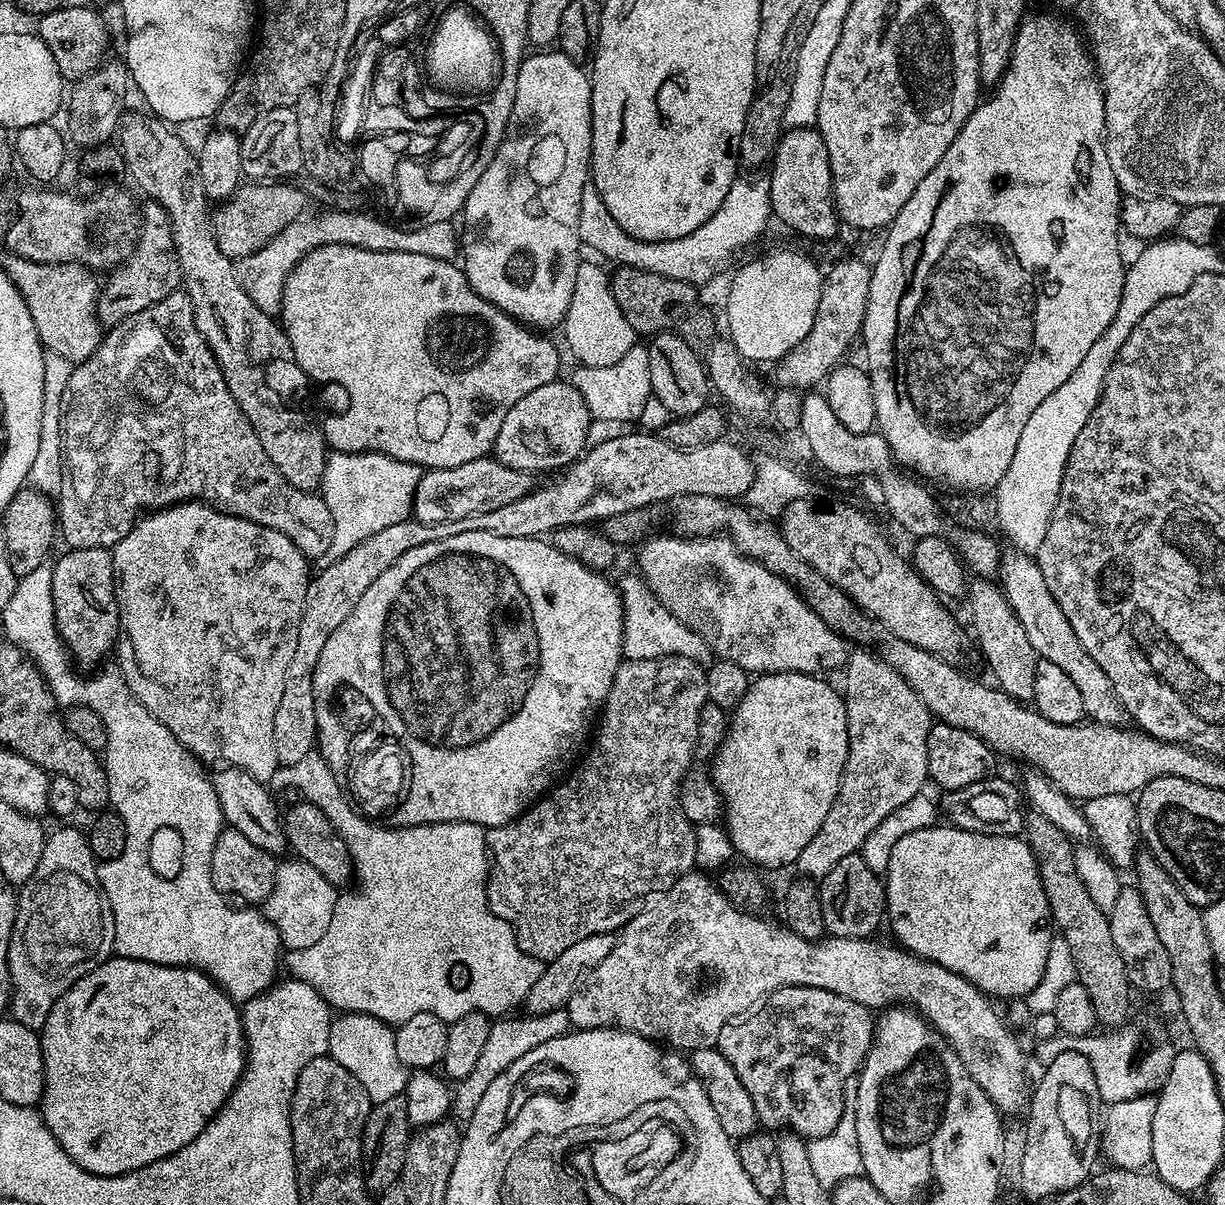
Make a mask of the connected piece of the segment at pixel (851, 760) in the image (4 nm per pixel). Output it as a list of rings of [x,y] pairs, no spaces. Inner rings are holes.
[[[853,651],[846,661],[846,673],[842,695],[846,710],[846,726],[848,727],[848,757],[844,773],[838,786],[838,794],[834,798],[834,806],[830,806],[830,814],[826,814],[826,822],[818,826],[818,834],[810,838],[810,846],[798,854],[794,865],[795,871],[804,878],[817,882],[823,880],[842,858],[857,855],[863,849],[866,838],[882,826],[882,822],[898,810],[898,806],[906,806],[910,798],[921,795],[925,791],[924,783],[929,783],[928,775],[928,731],[934,723],[934,717],[928,707],[918,698],[912,687],[906,682],[898,670],[894,670],[885,662],[883,655],[872,652]]]

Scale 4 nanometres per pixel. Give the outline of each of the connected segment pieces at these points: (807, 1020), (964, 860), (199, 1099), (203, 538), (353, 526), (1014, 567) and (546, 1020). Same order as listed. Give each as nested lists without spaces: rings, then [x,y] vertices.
[[[794,986],[793,988],[778,990],[773,996],[768,997],[755,1012],[743,1017],[739,1022],[727,1024],[718,1034],[716,1047],[724,1055],[726,1062],[730,1062],[730,1066],[734,1066],[734,1074],[738,1074],[742,1086],[746,1086],[746,1094],[750,1094],[750,1098],[754,1102],[757,1121],[765,1129],[796,1132],[799,1136],[803,1136],[805,1140],[810,1141],[814,1138],[822,1138],[826,1134],[830,1134],[834,1130],[834,1126],[838,1126],[838,1122],[842,1118],[846,1107],[844,1087],[847,1086],[848,1079],[850,1079],[850,1084],[853,1077],[864,1067],[864,1060],[868,1057],[868,1051],[872,1049],[873,1043],[874,1016],[869,1009],[864,1008],[861,1004],[854,1002],[850,998],[842,998],[842,994],[834,994],[830,990],[811,988],[810,986]]]
[[[933,826],[914,830],[910,834],[898,838],[898,842],[894,842],[894,850],[890,850],[886,869],[886,916],[889,921],[892,919],[892,932],[896,935],[895,943],[914,956],[932,960],[935,964],[941,964],[946,970],[958,973],[989,998],[997,998],[996,996],[1001,996],[1004,1000],[1012,1000],[1015,996],[1027,998],[1030,990],[1034,990],[1034,986],[1038,986],[1038,982],[1042,982],[1042,974],[1046,970],[1046,954],[1050,954],[1050,942],[1054,938],[1054,932],[1052,932],[1054,908],[1047,904],[1042,878],[1039,876],[1039,867],[1036,865],[1035,854],[1030,844],[1027,839],[1016,834],[991,836],[990,834],[967,832],[951,826],[940,827]]]
[[[125,956],[105,960],[90,974],[74,982],[74,986],[66,990],[58,1002],[54,1002],[54,1010],[50,1010],[50,1018],[46,1018],[38,1035],[44,1059],[44,1093],[38,1105],[40,1116],[46,1122],[50,1134],[58,1138],[58,1146],[62,1146],[62,1150],[70,1154],[78,1166],[99,1176],[121,1176],[127,1172],[137,1172],[158,1162],[161,1156],[173,1156],[182,1150],[182,1146],[194,1142],[194,1138],[202,1134],[202,1130],[228,1101],[229,1094],[235,1090],[240,1075],[244,1073],[246,1063],[241,1009],[205,972],[196,968],[175,968],[145,960],[131,960]]]
[[[203,502],[173,504],[171,508],[141,515],[133,524],[130,534],[126,534],[126,538],[111,549],[111,553],[112,578],[116,581],[116,604],[120,607],[122,633],[118,641],[118,671],[128,683],[132,697],[146,706],[146,710],[150,710],[150,714],[154,714],[154,718],[158,718],[158,722],[162,722],[162,726],[166,726],[166,730],[178,738],[181,749],[187,750],[193,757],[201,761],[221,760],[221,765],[244,768],[246,774],[256,780],[268,782],[278,767],[274,750],[274,710],[278,710],[278,702],[282,702],[286,670],[290,670],[290,662],[294,662],[294,646],[298,646],[298,626],[310,579],[309,557],[300,553],[298,546],[294,546],[286,534],[243,520],[240,516],[232,516]]]
[[[333,451],[324,468],[322,485],[322,495],[330,510],[330,518],[334,518],[334,537],[336,537],[336,544],[330,544],[332,552],[326,552],[328,556],[342,558],[342,554],[350,554],[350,550],[354,550],[358,542],[370,538],[370,534],[378,534],[378,530],[386,530],[388,526],[409,519],[412,516],[412,495],[416,493],[418,482],[424,474],[425,469],[419,464],[391,460],[382,452]]]
[[[1008,550],[1000,558],[999,581],[1002,591],[1008,600],[1008,605],[1016,612],[1018,622],[1026,630],[1026,638],[1030,638],[1030,646],[1034,646],[1037,657],[1053,668],[1060,669],[1071,678],[1074,686],[1082,693],[1082,706],[1085,717],[1097,724],[1123,725],[1126,713],[1121,701],[1114,698],[1110,678],[1106,678],[1104,668],[1086,654],[1082,642],[1074,634],[1070,622],[1066,622],[1066,614],[1054,602],[1054,594],[1046,586],[1046,578],[1042,578],[1042,570],[1037,566],[1035,559],[1027,552]]]
[[[567,1007],[550,1010],[550,1014],[538,1014],[537,1016],[524,1014],[521,1020],[508,1019],[512,1018],[500,1018],[491,1025],[489,1037],[486,1038],[486,1046],[483,1047],[482,1054],[479,1055],[478,1062],[474,1065],[474,1070],[471,1070],[464,1080],[455,1085],[454,1116],[457,1121],[466,1122],[468,1112],[478,1110],[478,1102],[482,1102],[482,1094],[486,1094],[490,1082],[494,1082],[494,1078],[498,1078],[498,1074],[502,1074],[510,1066],[514,1066],[514,1062],[518,1062],[518,1058],[522,1058],[522,1054],[530,1054],[530,1050],[534,1050],[534,1046],[542,1046],[542,1042],[546,1042],[550,1038],[565,1036],[570,1030]]]

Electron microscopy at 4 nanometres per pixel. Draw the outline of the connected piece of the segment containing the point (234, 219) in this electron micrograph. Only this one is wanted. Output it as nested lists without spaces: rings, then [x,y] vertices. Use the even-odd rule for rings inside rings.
[[[244,182],[236,189],[236,195],[223,201],[220,208],[211,213],[212,233],[216,236],[218,248],[233,262],[262,250],[286,226],[305,215],[303,187],[295,188],[292,182]]]

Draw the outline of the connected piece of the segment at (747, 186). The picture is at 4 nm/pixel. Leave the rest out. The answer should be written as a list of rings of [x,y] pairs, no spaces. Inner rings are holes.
[[[741,175],[730,186],[722,206],[718,206],[716,213],[702,226],[698,226],[694,234],[686,234],[686,238],[646,242],[628,236],[626,230],[622,230],[622,226],[618,226],[618,222],[610,218],[610,210],[606,210],[595,186],[589,182],[582,190],[582,206],[578,206],[578,234],[585,249],[593,248],[598,255],[613,260],[613,265],[641,268],[647,272],[662,274],[666,278],[704,286],[728,264],[727,260],[739,248],[744,248],[751,240],[758,239],[763,234],[768,220],[772,219],[769,177]]]

